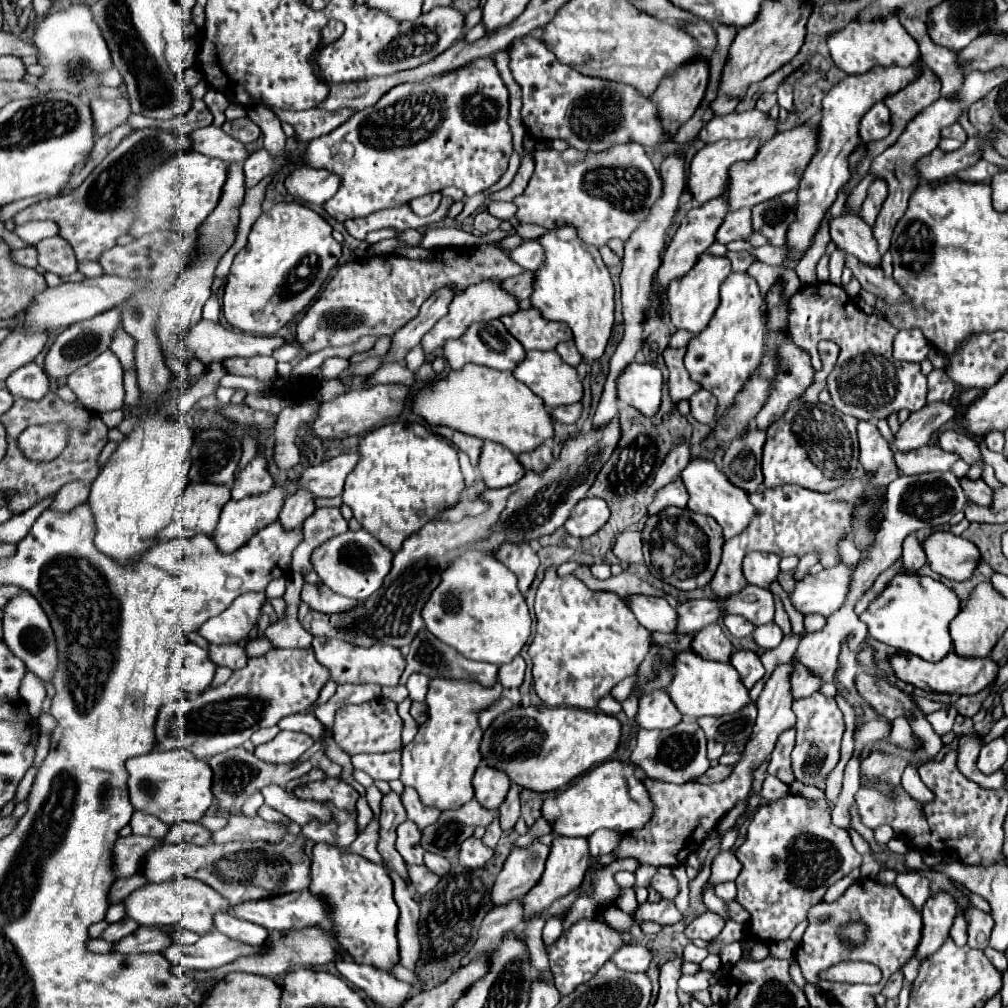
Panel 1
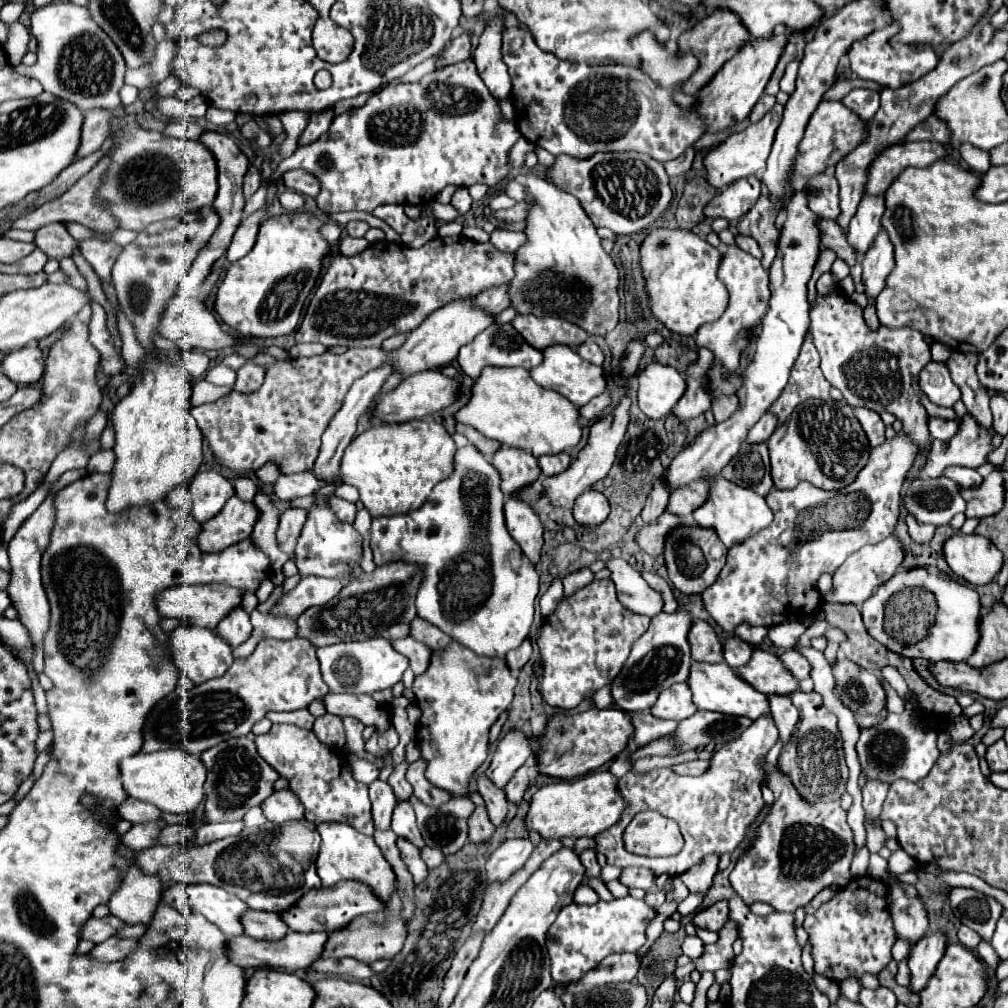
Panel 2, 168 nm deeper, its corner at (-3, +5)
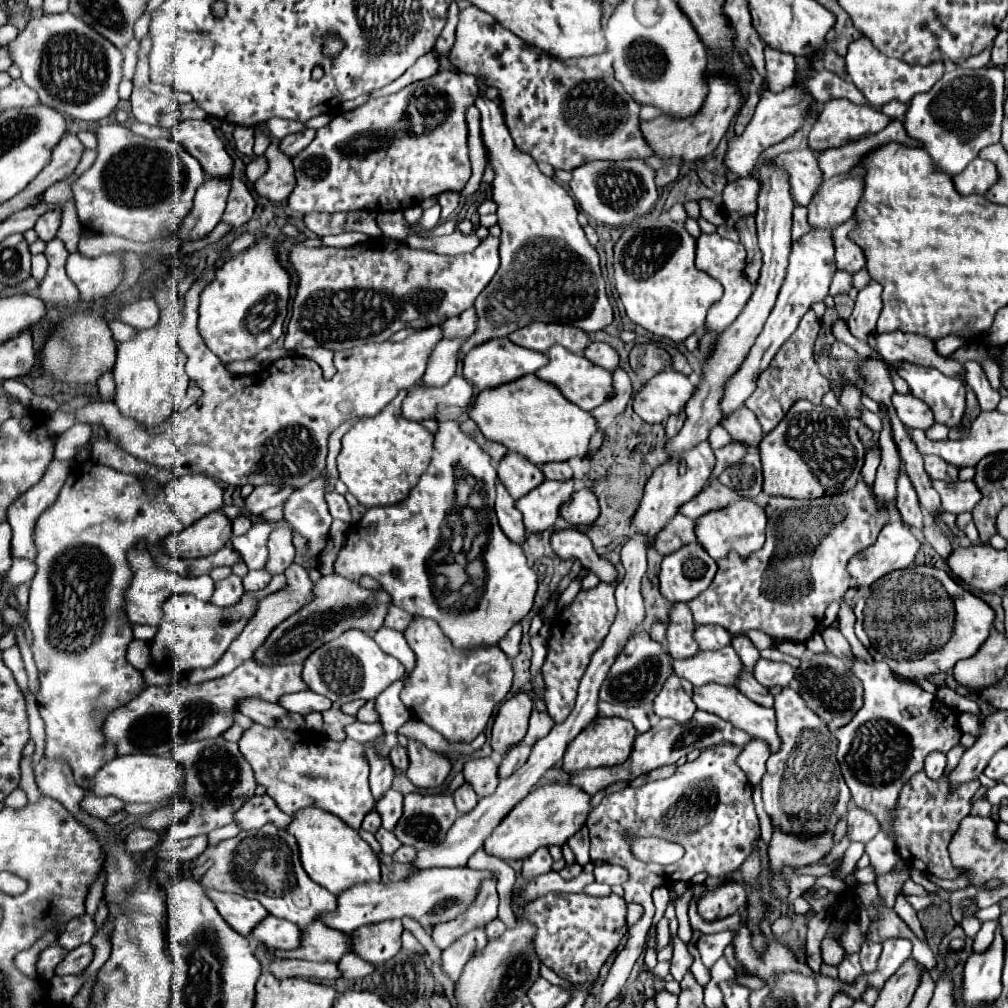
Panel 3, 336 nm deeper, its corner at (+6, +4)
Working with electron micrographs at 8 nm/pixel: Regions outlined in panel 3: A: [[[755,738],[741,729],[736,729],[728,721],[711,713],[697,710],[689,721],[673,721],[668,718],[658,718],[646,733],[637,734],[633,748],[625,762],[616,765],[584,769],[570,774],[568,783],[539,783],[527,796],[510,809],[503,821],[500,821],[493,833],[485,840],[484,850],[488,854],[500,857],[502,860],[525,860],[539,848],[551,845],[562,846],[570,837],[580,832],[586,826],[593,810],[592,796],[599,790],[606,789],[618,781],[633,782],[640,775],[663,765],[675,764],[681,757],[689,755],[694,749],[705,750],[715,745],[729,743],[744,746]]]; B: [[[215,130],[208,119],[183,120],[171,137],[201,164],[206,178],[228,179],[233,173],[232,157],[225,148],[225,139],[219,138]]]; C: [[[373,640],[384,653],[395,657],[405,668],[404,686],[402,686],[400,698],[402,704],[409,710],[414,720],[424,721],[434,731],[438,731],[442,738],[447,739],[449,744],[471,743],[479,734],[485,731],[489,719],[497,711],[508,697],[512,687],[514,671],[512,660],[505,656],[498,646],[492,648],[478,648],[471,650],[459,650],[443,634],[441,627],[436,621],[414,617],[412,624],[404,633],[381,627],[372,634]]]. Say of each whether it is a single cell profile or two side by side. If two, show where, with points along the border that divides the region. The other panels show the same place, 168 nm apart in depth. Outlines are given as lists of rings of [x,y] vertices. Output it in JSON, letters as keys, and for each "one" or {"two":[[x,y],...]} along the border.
{"A":{"two":[[569,783],[579,785],[592,795]]},"B":"one","C":{"two":[[404,633],[403,636],[415,656],[414,667],[407,673]]}}

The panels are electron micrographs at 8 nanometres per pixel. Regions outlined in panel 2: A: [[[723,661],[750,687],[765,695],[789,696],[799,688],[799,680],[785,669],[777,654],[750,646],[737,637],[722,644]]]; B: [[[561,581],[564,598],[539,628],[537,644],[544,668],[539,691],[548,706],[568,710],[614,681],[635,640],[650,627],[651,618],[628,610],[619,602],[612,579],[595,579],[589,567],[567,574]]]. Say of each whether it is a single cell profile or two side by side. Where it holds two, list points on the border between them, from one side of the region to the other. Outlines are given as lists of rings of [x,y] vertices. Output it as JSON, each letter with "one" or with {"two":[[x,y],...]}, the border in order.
{"A":{"two":[[753,647],[748,662],[735,670]]},"B":{"two":[[594,578],[571,595],[564,597]]}}

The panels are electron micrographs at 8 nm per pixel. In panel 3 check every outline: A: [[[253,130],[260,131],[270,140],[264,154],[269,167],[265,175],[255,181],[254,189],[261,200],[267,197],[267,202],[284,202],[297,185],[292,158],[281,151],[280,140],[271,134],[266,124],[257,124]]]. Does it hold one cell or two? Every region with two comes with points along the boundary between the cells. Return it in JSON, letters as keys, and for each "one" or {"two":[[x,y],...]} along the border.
{"A":"one"}

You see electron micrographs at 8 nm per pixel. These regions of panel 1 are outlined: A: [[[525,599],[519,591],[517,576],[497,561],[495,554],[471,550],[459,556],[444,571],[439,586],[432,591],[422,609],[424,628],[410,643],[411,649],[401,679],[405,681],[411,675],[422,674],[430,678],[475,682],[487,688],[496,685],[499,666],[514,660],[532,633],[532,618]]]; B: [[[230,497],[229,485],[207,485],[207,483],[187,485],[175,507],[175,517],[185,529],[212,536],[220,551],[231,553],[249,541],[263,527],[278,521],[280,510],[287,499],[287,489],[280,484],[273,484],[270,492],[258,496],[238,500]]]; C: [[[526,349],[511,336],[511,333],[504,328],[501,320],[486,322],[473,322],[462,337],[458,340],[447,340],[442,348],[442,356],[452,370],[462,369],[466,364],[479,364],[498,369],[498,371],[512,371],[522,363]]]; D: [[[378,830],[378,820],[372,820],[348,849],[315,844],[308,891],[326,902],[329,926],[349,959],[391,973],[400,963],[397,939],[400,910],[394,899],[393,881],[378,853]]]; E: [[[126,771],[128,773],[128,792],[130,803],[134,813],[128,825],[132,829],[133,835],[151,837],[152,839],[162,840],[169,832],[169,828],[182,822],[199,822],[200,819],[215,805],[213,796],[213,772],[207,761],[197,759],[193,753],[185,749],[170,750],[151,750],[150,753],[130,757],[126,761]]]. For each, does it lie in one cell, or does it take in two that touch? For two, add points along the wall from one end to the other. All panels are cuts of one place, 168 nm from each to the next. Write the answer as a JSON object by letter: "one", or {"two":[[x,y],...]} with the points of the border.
{"A":{"two":[[424,628],[464,656],[473,660],[490,662],[498,666]]},"B":{"two":[[230,500],[221,508],[216,527],[211,533],[212,535]]},"C":"one","D":{"two":[[347,849],[375,863],[381,863]]},"E":{"two":[[134,811],[141,810],[152,814],[169,827]]}}

